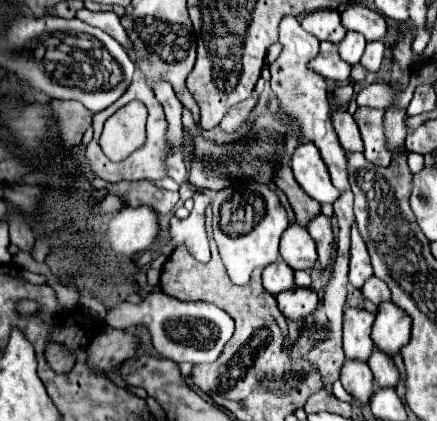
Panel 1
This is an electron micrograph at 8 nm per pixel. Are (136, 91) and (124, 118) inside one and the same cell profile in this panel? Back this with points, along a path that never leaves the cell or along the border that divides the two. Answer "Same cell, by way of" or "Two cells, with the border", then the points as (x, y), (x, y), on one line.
Two cells, with the border (147, 135), (148, 110), (145, 104), (137, 101), (120, 106), (120, 109), (104, 122), (102, 135)

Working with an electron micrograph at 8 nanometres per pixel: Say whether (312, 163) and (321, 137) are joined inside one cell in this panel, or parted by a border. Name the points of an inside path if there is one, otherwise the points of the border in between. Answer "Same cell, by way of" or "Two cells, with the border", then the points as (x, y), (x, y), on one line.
Two cells, with the border (301, 141), (313, 143), (313, 145), (317, 147), (320, 156), (323, 158), (324, 164), (327, 166), (333, 185), (337, 189), (339, 189), (340, 192)

